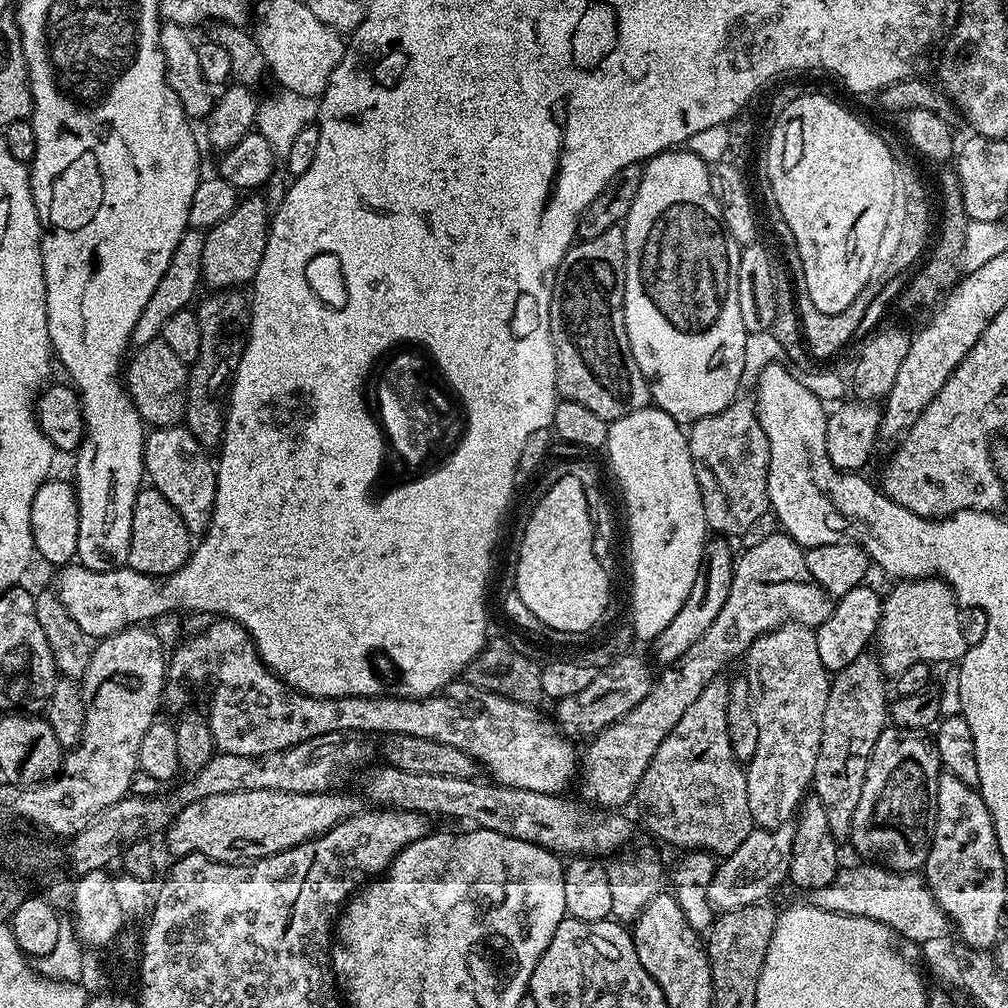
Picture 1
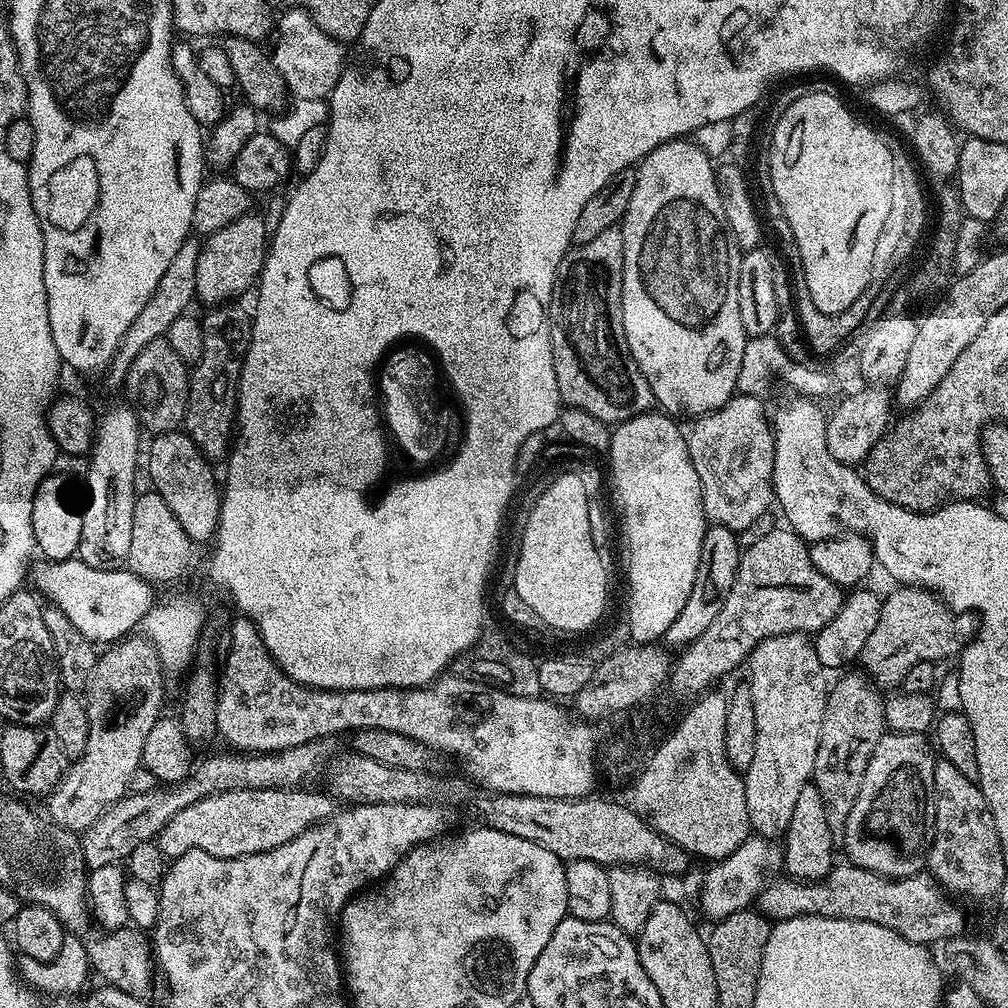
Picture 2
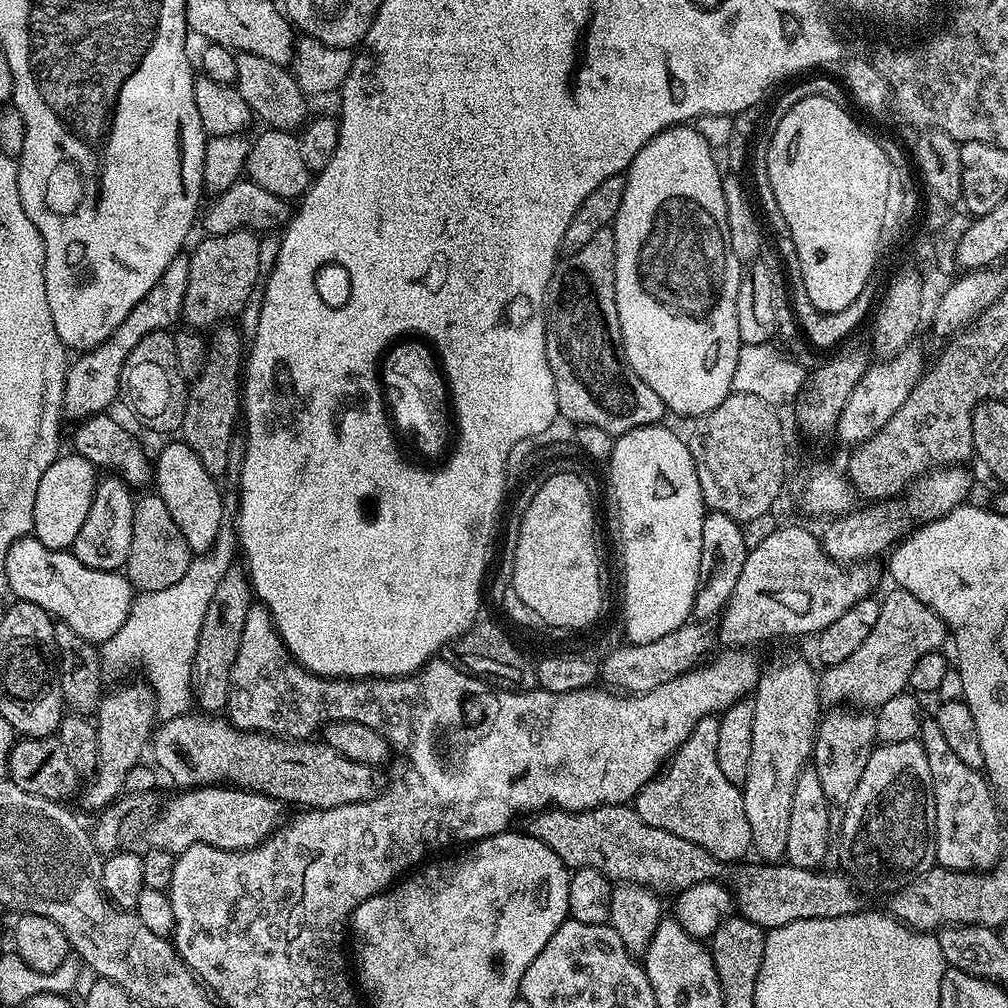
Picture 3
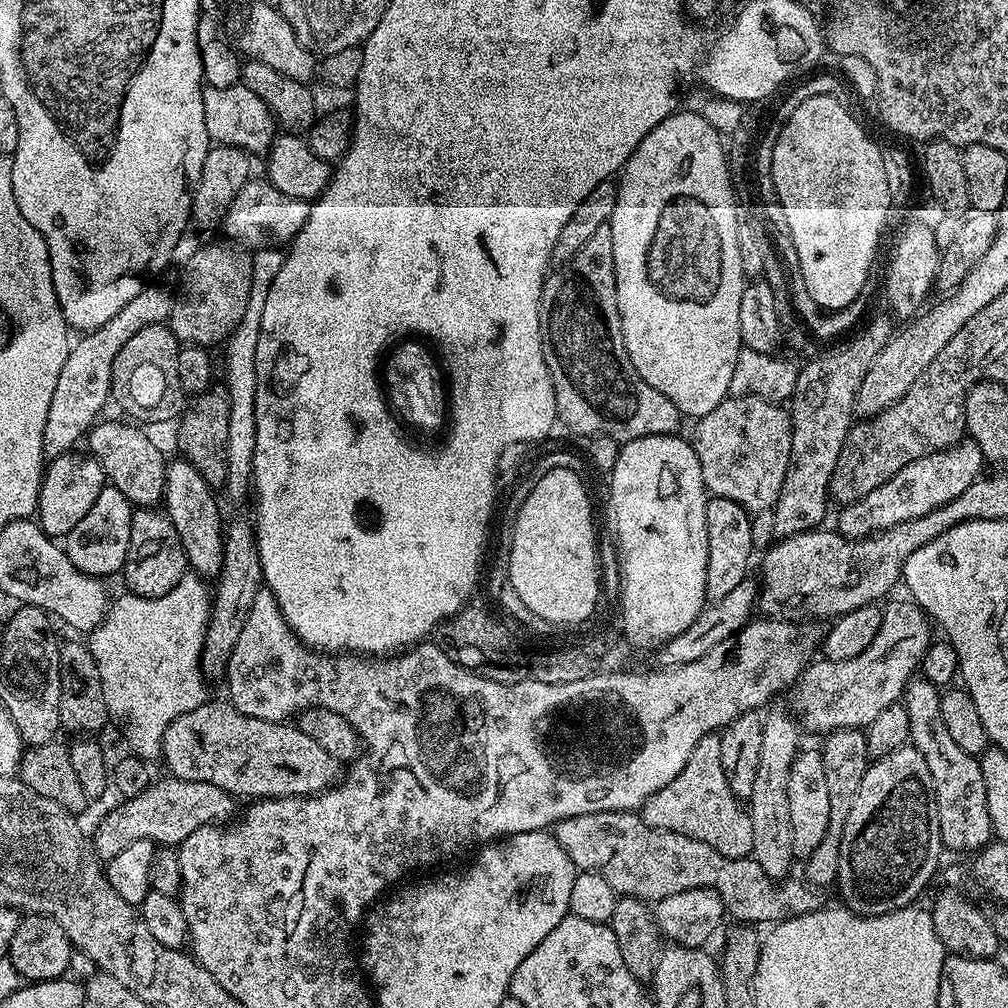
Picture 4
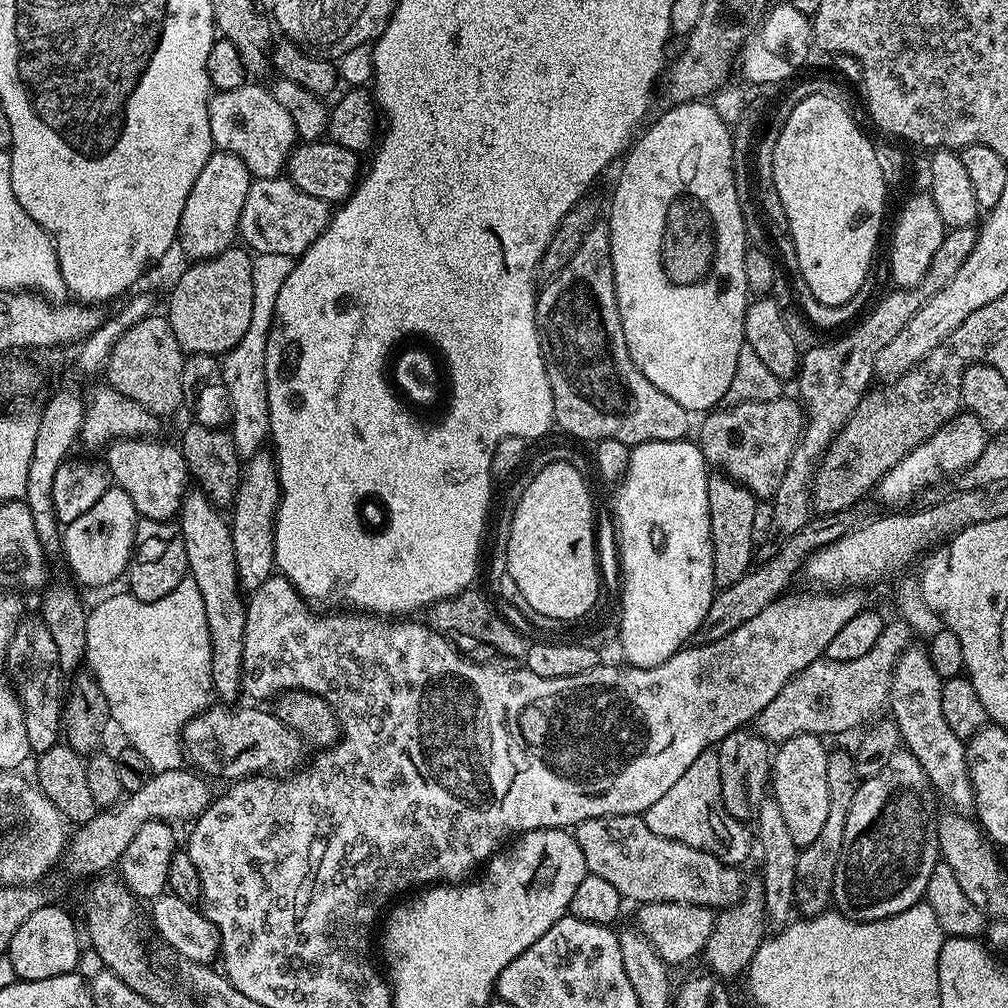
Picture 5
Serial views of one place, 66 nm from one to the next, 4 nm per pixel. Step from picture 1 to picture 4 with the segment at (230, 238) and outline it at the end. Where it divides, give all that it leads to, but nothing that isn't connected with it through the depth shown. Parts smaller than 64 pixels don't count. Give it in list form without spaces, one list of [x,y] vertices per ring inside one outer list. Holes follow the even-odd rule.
[[[220,238],[217,244],[204,244],[188,261],[184,264],[184,281],[180,284],[180,292],[178,288],[178,295],[172,301],[172,314],[168,317],[166,323],[171,328],[172,333],[175,334],[177,340],[184,344],[198,344],[202,348],[211,349],[212,344],[223,345],[225,341],[232,335],[232,332],[238,326],[239,322],[242,321],[242,316],[246,311],[246,304],[250,299],[251,290],[251,270],[252,270],[252,252],[249,251],[245,245],[239,242],[229,242],[227,239]]]

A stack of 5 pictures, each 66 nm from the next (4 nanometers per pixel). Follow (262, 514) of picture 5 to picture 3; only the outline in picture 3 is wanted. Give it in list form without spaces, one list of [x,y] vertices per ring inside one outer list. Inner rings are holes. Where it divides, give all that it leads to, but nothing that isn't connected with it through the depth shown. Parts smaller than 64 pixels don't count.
[[[240,566],[228,568],[222,582],[218,582],[218,590],[214,590],[214,598],[210,598],[210,606],[206,606],[206,618],[202,618],[202,630],[198,630],[198,646],[194,649],[194,662],[190,666],[192,698],[201,713],[218,714],[227,709],[234,654],[242,640],[246,614],[253,607],[254,593],[248,583],[247,571]]]

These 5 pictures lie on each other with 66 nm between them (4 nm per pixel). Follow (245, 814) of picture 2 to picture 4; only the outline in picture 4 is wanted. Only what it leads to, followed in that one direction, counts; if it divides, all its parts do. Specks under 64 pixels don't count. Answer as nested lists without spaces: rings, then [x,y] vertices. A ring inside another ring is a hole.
[[[171,774],[165,775],[165,780],[157,779],[146,790],[142,790],[142,794],[137,796],[129,796],[117,808],[112,808],[100,820],[100,828],[104,832],[108,832],[105,836],[100,836],[94,840],[94,851],[101,861],[107,862],[114,859],[118,854],[122,854],[122,850],[126,850],[126,846],[130,846],[130,842],[138,842],[139,840],[150,840],[156,846],[179,846],[183,840],[190,838],[190,834],[194,834],[194,830],[198,830],[207,824],[215,824],[224,822],[229,819],[228,815],[235,810],[237,801],[234,796],[226,789],[220,789],[210,782],[202,781],[184,781]]]

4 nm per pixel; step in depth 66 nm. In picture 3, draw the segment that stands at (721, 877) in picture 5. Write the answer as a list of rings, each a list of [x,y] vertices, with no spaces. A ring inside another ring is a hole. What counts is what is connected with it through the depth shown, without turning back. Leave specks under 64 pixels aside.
[[[603,804],[581,812],[565,812],[562,808],[551,807],[529,815],[527,820],[528,835],[550,846],[550,850],[554,850],[554,854],[558,854],[558,858],[562,858],[562,862],[568,865],[569,869],[593,868],[613,882],[644,884],[653,890],[669,888],[672,894],[676,894],[698,882],[723,877],[725,865],[715,860],[706,850],[702,850],[702,846],[694,842],[686,842],[686,838],[678,838],[678,834],[670,834],[658,826],[650,826],[642,822],[642,818],[638,818],[635,807],[628,804]],[[787,862],[755,863],[740,866],[745,868],[737,870],[736,877],[730,880],[730,888],[739,915],[759,928],[771,930],[795,920],[838,918],[861,911],[860,896],[852,889],[853,881],[843,871],[799,868]]]

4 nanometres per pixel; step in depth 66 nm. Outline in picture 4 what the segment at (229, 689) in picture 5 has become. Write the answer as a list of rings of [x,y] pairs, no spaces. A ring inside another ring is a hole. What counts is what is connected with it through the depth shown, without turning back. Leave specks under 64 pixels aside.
[[[175,459],[167,461],[163,511],[168,513],[170,522],[174,522],[174,530],[178,530],[178,538],[182,538],[182,550],[186,550],[189,569],[201,578],[219,577],[224,557],[226,525],[219,518],[216,492],[213,485],[208,484],[206,478],[198,474],[198,470],[194,470],[189,460]]]

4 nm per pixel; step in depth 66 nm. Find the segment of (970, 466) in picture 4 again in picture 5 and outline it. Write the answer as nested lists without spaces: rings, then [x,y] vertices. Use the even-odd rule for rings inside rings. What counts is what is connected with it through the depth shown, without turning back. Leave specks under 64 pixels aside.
[[[961,411],[954,419],[948,420],[933,434],[929,440],[924,440],[914,450],[910,450],[903,458],[883,476],[880,483],[874,489],[877,496],[884,504],[896,504],[892,506],[908,506],[915,492],[936,484],[939,480],[955,478],[974,462],[978,462],[978,454],[988,445],[989,437],[986,435],[986,427],[971,412]]]

